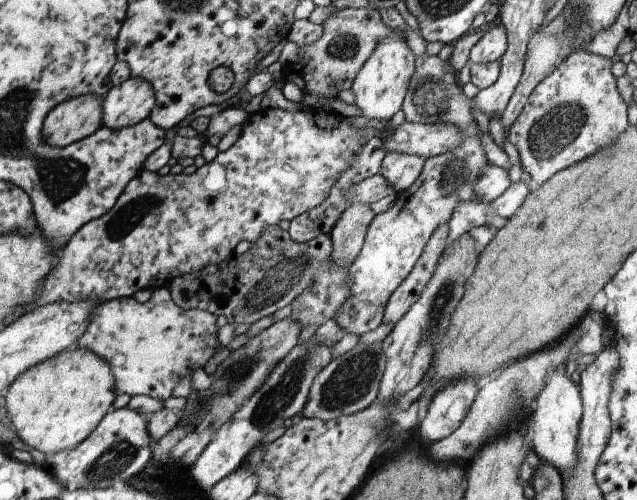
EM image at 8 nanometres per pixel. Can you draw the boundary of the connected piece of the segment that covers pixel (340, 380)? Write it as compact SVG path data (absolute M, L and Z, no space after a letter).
M359 342L355 348L333 358L315 378L302 411L305 418L329 421L353 415L376 401L388 359L381 342Z

